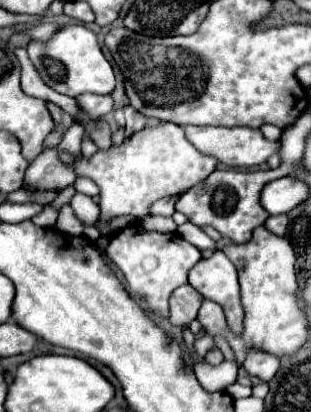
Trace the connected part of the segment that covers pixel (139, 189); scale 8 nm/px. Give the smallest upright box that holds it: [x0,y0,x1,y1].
[59,123,217,225]

